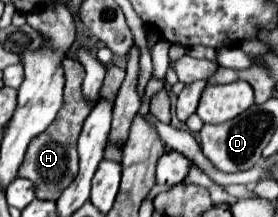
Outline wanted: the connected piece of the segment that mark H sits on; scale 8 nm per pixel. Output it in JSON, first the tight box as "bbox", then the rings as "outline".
{"bbox":[19,60,91,200],"outline":[[[63,60],[63,68],[65,68],[65,102],[55,118],[55,122],[51,124],[51,128],[47,128],[43,134],[39,134],[37,138],[31,140],[25,160],[19,168],[19,176],[21,178],[29,178],[35,184],[35,196],[39,200],[57,200],[61,196],[61,188],[65,190],[77,176],[79,172],[79,156],[77,156],[77,138],[81,134],[83,122],[89,116],[91,108],[81,92],[81,84],[85,78],[85,70],[81,68],[81,64],[77,60]]]}

